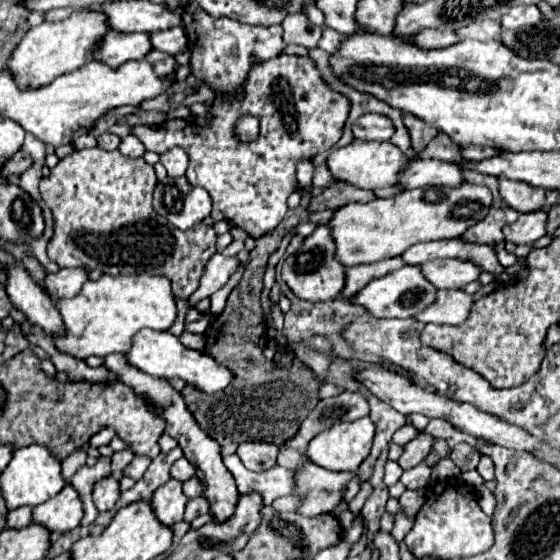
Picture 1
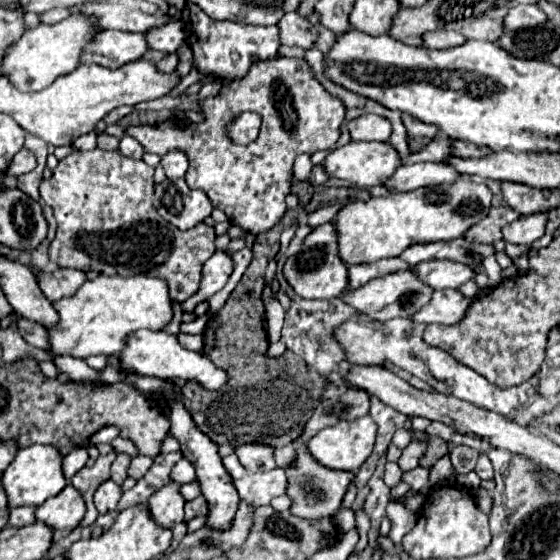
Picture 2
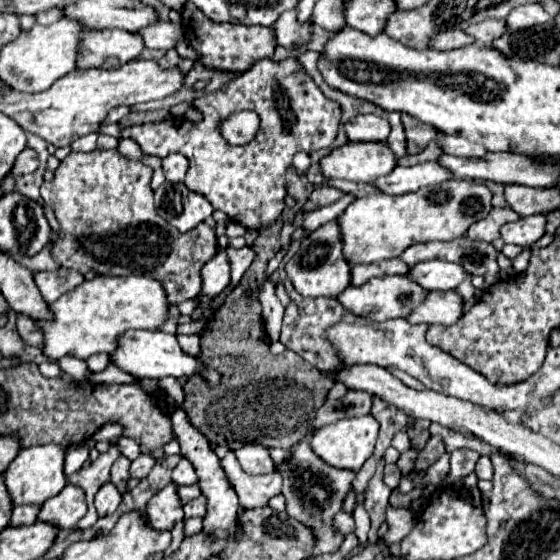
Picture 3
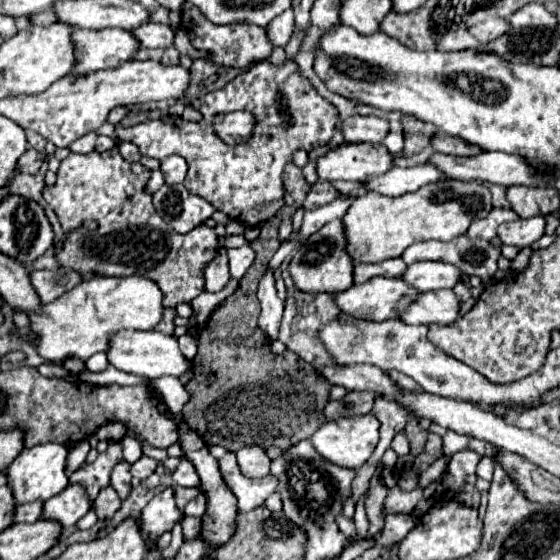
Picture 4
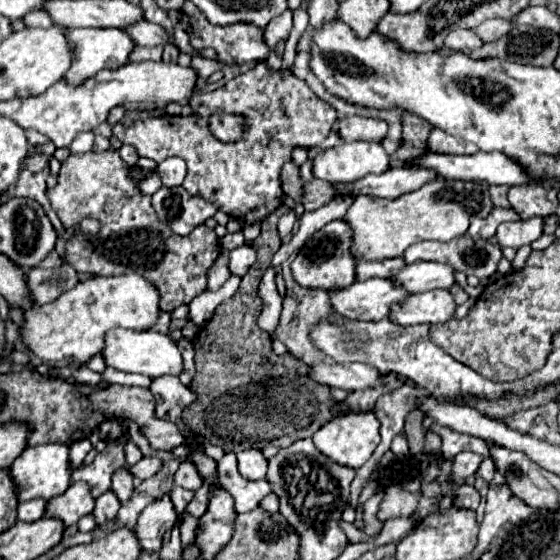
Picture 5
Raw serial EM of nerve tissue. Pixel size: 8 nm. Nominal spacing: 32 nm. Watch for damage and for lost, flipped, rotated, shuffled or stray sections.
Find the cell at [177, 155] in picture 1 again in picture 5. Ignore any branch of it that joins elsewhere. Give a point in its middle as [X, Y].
[173, 172]

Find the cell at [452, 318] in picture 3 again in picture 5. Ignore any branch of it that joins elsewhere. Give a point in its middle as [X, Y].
[432, 307]

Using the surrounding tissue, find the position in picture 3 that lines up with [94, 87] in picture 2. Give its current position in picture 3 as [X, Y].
[94, 87]

